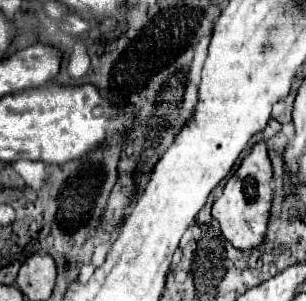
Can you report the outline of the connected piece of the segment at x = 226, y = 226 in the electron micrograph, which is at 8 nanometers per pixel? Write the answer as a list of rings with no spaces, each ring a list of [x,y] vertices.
[[[257,142],[243,158],[241,166],[227,180],[221,198],[213,202],[213,218],[219,222],[223,236],[239,250],[249,250],[259,246],[259,242],[263,242],[271,200],[273,200],[271,180],[273,180],[273,168],[267,156],[267,146],[265,142]]]

